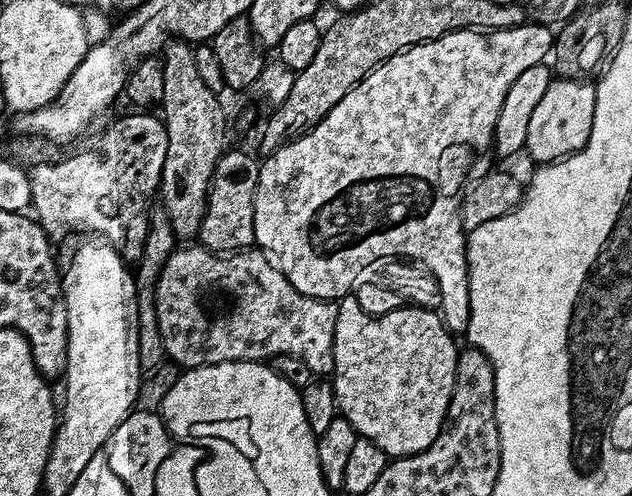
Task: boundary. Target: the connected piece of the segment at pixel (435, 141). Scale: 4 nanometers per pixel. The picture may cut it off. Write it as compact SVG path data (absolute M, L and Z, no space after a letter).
M528 22L512 28L496 28L494 30L476 30L466 28L445 34L436 40L406 48L401 54L389 58L381 66L377 66L365 77L317 126L310 128L303 136L283 144L270 153L259 165L259 177L255 187L255 213L253 226L255 227L255 244L262 251L273 257L274 263L289 278L291 285L301 294L312 296L318 300L338 301L352 291L355 279L367 267L378 265L384 258L414 258L427 260L431 268L435 268L435 276L439 276L439 284L443 284L443 292L437 297L438 311L443 318L443 325L452 334L466 333L471 317L469 306L469 274L467 273L467 236L462 226L460 216L460 196L468 181L479 181L492 171L491 156L495 143L495 127L497 114L501 114L501 106L505 102L505 94L509 94L509 86L517 82L517 78L529 66L544 63L552 55L555 47L556 33L546 24Z

